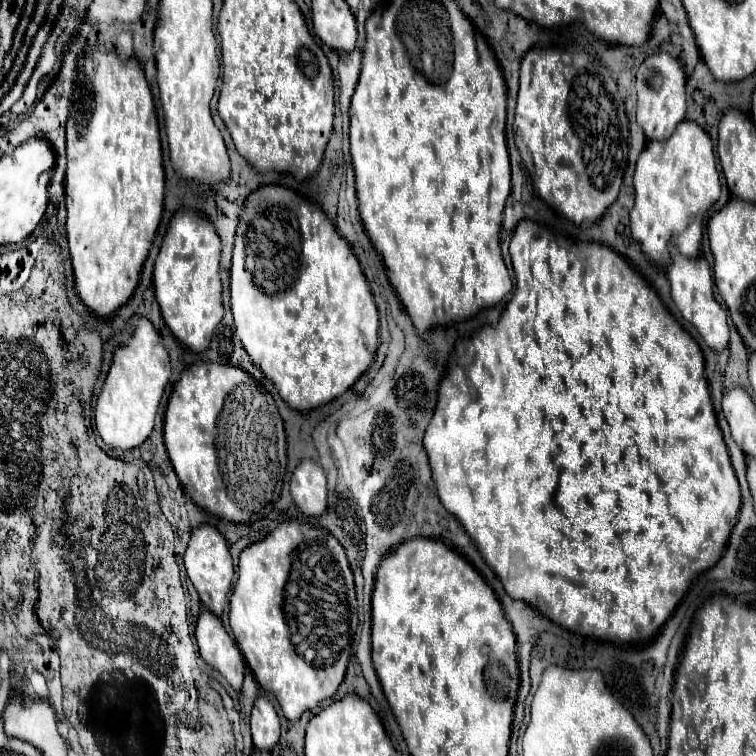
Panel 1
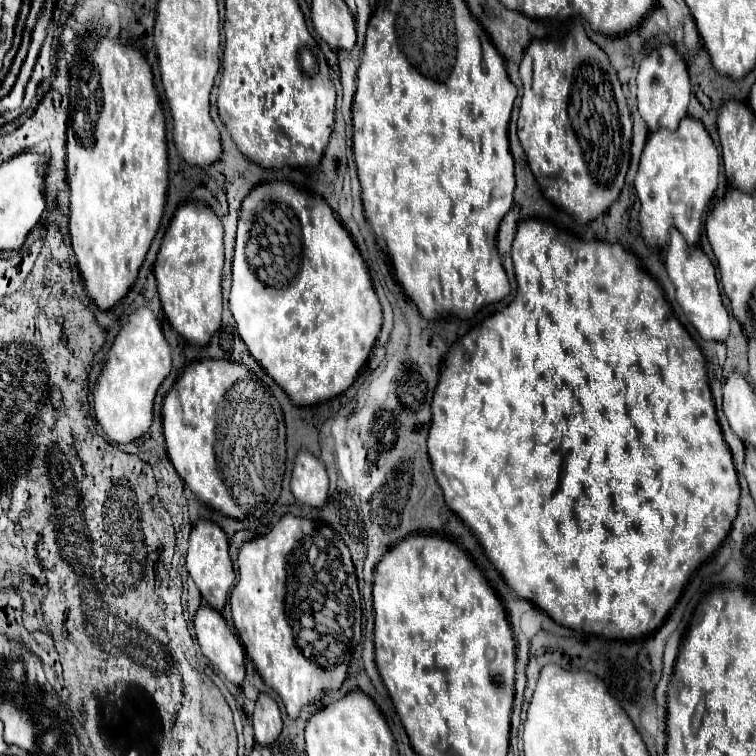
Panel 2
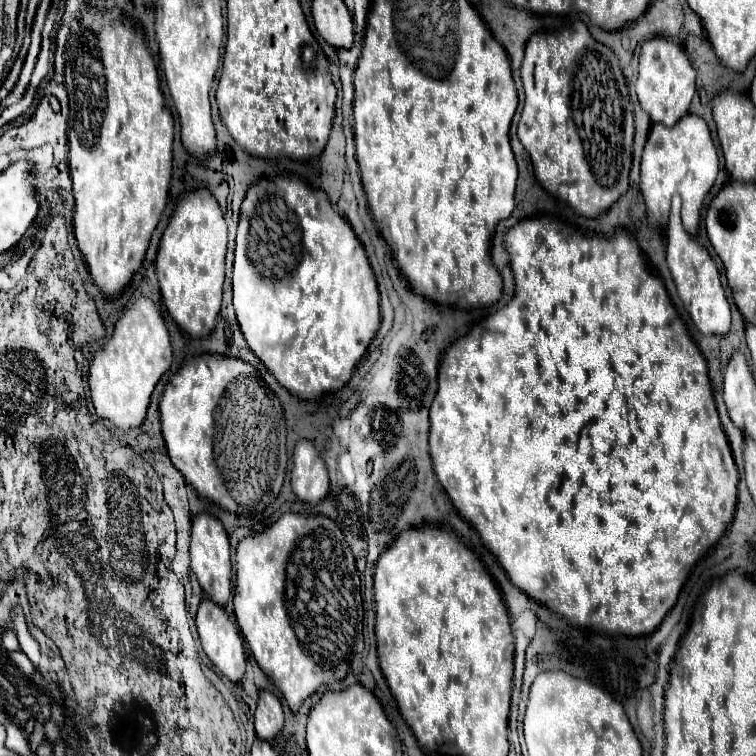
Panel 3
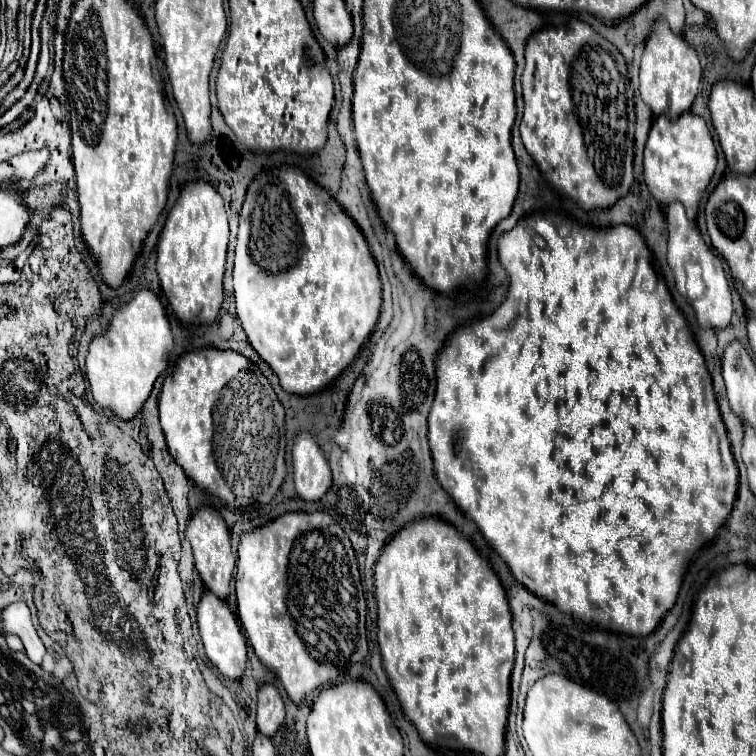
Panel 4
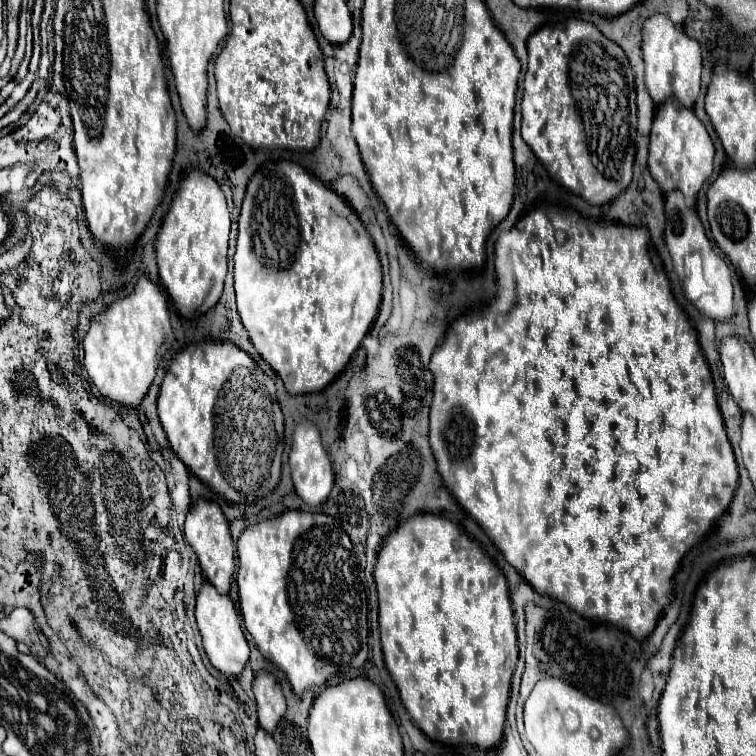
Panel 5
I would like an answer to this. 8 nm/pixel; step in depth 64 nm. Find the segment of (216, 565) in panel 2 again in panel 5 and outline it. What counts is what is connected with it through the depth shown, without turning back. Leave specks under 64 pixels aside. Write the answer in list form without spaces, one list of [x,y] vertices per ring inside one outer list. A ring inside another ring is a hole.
[[[200,500],[196,506],[192,506],[190,516],[186,516],[184,524],[184,538],[194,548],[206,582],[210,582],[220,594],[228,594],[234,574],[234,544],[220,506],[208,500]]]

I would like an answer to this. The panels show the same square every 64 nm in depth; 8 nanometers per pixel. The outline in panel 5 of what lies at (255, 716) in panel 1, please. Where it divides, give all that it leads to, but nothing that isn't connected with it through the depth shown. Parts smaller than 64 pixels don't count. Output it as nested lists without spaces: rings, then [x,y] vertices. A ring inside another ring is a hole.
[[[268,672],[256,674],[254,680],[254,696],[258,704],[258,724],[266,732],[274,732],[278,722],[286,714],[286,700],[282,688],[278,686],[276,678]]]

